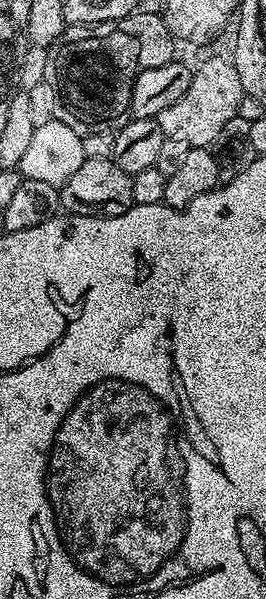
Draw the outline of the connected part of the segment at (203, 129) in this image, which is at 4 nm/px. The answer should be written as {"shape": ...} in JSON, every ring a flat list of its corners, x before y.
{"shape":[[213,56,196,65,191,86,187,86,183,98,167,106,155,119,166,140,175,138,178,142,187,142,191,148,209,148,221,140,223,126,238,115,239,102,244,96,243,82,239,82,232,59]]}

